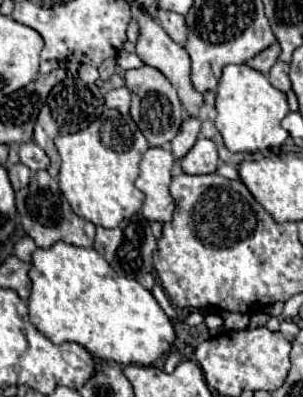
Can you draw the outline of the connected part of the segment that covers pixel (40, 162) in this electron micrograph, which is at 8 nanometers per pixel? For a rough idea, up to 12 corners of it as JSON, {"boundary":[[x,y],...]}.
{"boundary":[[36,142],[20,144],[20,162],[32,172],[46,170],[50,158]]}

